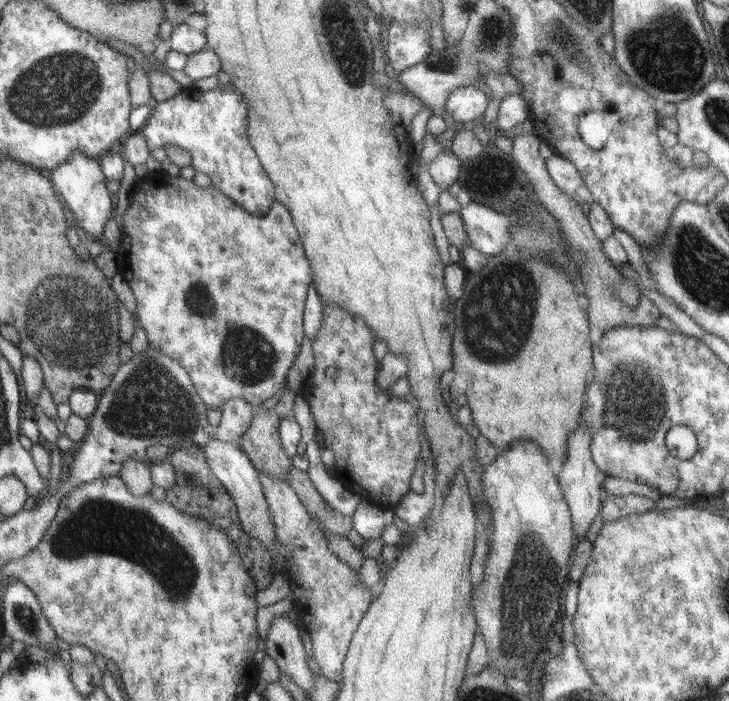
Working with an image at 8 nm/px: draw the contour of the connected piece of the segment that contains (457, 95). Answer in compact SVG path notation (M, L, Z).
M474 86L458 87L447 98L445 110L455 122L471 126L482 116L489 102L486 93L478 92Z

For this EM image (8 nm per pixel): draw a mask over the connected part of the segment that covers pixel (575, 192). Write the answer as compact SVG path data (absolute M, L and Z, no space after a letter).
M556 154L545 159L546 168L550 178L554 180L554 185L562 190L562 193L570 195L576 203L595 204L590 189L586 188L580 172L565 158Z

